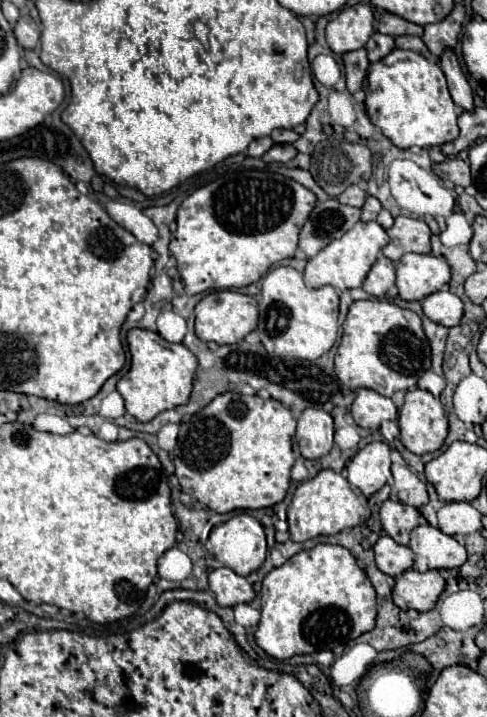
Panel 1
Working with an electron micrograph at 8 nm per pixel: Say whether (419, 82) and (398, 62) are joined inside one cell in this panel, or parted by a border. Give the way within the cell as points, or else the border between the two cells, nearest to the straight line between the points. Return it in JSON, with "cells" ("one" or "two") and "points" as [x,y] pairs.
{"cells":"one","points":[[412,70]]}

